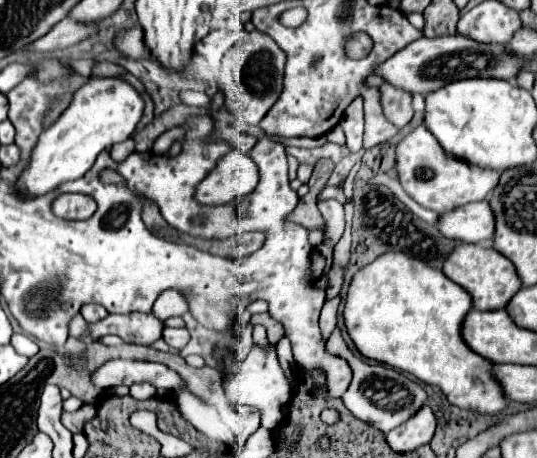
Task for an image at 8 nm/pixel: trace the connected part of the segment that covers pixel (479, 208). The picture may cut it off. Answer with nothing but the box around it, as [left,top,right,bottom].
[435,200,495,242]

